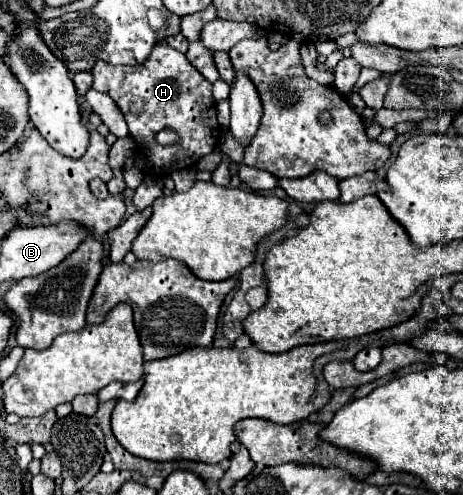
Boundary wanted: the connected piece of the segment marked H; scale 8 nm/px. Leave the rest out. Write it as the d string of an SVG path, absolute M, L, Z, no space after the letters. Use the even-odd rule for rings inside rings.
M165 41L157 43L151 55L135 65L109 65L97 61L93 67L93 89L107 93L117 107L123 111L129 133L149 141L149 153L145 155L145 167L157 167L167 175L185 167L197 165L197 161L211 153L213 147L219 143L219 123L217 111L211 97L211 83L187 61L187 57ZM159 131L175 131L179 141L173 145L159 145L151 143L155 133Z

